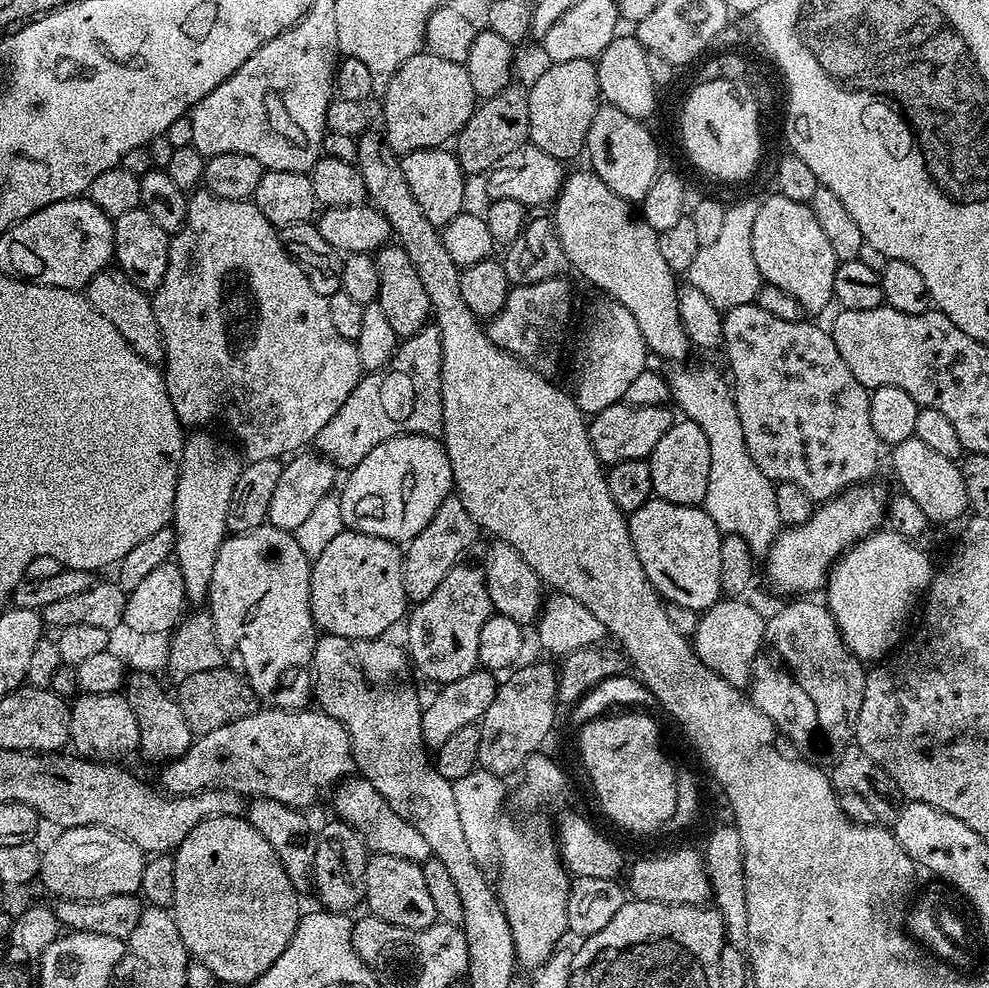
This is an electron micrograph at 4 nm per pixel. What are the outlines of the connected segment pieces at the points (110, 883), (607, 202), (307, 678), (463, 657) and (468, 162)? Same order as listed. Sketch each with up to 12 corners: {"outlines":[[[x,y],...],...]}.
{"outlines":[[[65,828],[38,877],[62,900],[140,892],[146,856],[119,832]],[[591,170],[567,177],[556,233],[590,283],[684,362],[677,273],[658,234]],[[271,526],[229,535],[206,604],[257,697],[314,696],[310,559]],[[461,562],[407,613],[411,663],[436,686],[477,671],[494,614]],[[513,82],[479,101],[454,141],[468,174],[529,143],[530,98]]]}

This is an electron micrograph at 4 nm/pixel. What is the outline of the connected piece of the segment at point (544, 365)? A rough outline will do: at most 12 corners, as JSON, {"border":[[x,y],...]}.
{"border":[[564,278],[517,284],[487,325],[535,372],[560,368],[572,324]]}

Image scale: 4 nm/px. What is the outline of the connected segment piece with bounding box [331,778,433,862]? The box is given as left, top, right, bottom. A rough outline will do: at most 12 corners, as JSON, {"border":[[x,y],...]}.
{"border":[[363,778],[331,796],[335,815],[369,853],[417,862],[426,838]]}

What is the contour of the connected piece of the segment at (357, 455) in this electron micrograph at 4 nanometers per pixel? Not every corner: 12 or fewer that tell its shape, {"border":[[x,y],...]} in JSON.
{"border":[[426,326],[361,375],[315,451],[351,470],[444,430],[443,342]]}

